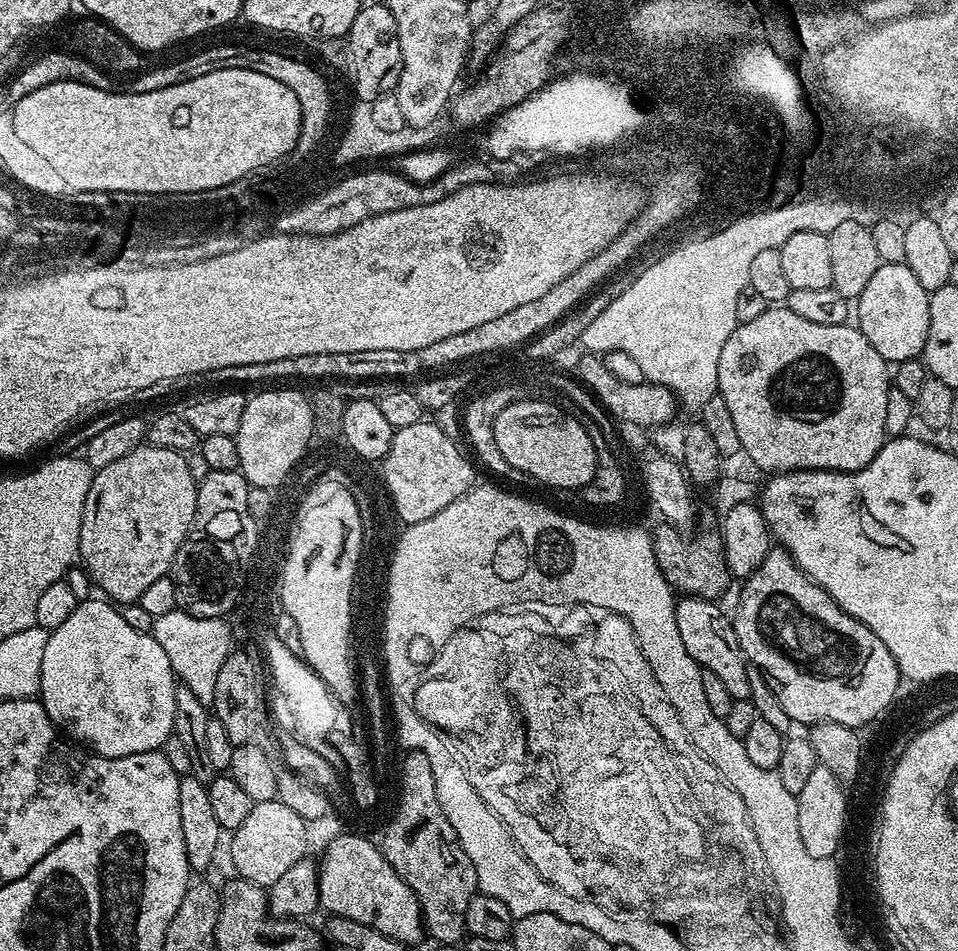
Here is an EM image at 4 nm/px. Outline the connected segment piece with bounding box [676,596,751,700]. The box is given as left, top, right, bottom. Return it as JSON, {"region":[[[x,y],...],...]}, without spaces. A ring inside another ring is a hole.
{"region":[[[684,596],[676,600],[676,621],[678,632],[682,634],[682,644],[690,658],[701,668],[711,670],[730,690],[733,700],[749,699],[751,694],[750,681],[747,677],[749,661],[738,642],[736,625],[726,613],[720,609],[719,603],[702,600],[698,596]]]}

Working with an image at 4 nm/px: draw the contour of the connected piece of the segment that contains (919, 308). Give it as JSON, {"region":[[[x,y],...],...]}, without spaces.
{"region":[[[884,262],[874,270],[874,274],[859,289],[860,323],[858,325],[865,338],[878,350],[886,362],[899,362],[919,357],[924,350],[928,337],[929,293],[920,284],[916,273],[904,262]]]}

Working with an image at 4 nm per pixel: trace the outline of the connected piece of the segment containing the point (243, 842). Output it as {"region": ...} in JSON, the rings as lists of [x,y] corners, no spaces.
{"region":[[[267,800],[261,804],[253,803],[246,822],[231,833],[232,864],[236,867],[235,875],[251,884],[269,886],[281,878],[282,874],[302,858],[304,850],[304,828],[306,821],[290,806],[281,800]]]}

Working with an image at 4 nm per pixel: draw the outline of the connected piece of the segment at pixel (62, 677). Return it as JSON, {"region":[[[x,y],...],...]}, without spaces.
{"region":[[[96,599],[77,603],[73,613],[50,632],[42,654],[39,699],[53,724],[65,733],[68,731],[67,735],[73,741],[81,740],[76,742],[87,746],[98,756],[118,758],[126,754],[157,751],[166,738],[173,735],[175,722],[178,680],[170,658],[152,634],[134,630],[111,603]]]}

